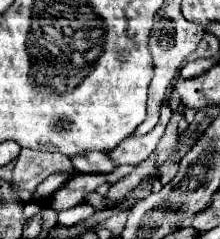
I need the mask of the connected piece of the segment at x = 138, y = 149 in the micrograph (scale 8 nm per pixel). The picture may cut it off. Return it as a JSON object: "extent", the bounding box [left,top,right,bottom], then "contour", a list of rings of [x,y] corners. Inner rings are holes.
{"extent":[108,101,172,165],"contour":[[[166,101],[162,105],[162,113],[160,113],[158,125],[150,133],[146,133],[142,137],[124,139],[114,151],[108,153],[112,157],[112,161],[116,165],[138,165],[144,159],[148,159],[148,155],[156,149],[156,145],[158,145],[158,141],[160,141],[160,137],[162,137],[162,133],[166,129],[170,117],[172,117],[172,109],[170,109],[170,101]]]}

